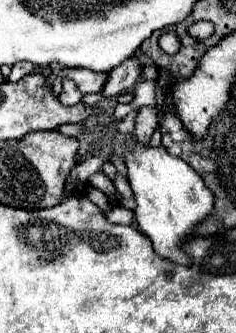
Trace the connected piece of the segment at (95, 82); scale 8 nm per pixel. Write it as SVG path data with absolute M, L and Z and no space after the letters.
M55 63L51 67L51 71L59 79L73 79L75 85L77 85L77 89L83 95L87 95L87 93L99 93L101 87L103 87L103 83L105 83L105 79L107 79L107 75L97 75L95 71L85 71L85 69L73 69L73 71L69 71L69 69L57 67Z

